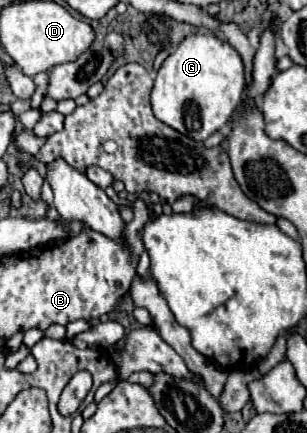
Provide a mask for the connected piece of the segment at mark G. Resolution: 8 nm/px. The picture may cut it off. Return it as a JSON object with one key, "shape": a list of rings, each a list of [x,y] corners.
{"shape":[[[191,34],[183,38],[177,50],[157,70],[151,106],[157,120],[193,140],[205,140],[227,126],[231,114],[243,100],[243,90],[243,62],[237,50],[213,34]]]}

